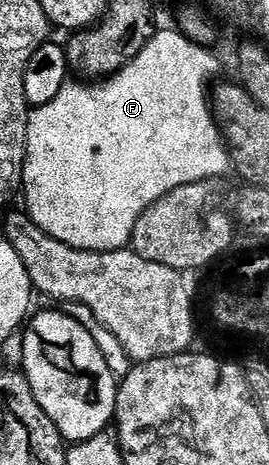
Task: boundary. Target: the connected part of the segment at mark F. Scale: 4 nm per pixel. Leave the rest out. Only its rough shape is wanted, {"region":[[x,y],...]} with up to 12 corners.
{"region":[[155,31],[26,117],[25,215],[116,252],[230,153],[209,47]]}

